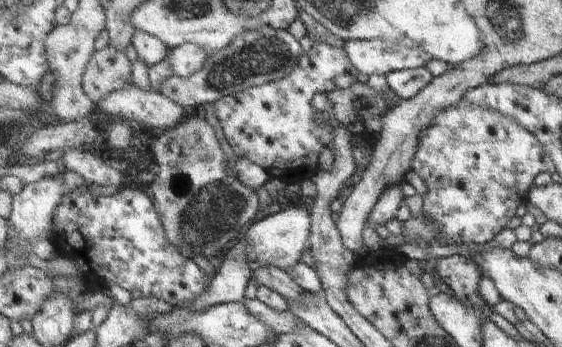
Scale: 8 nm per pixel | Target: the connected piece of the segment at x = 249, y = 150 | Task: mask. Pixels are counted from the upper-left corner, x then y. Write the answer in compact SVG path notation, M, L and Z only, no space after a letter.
M319 42L299 57L289 76L225 96L213 104L213 110L235 154L262 166L272 178L285 183L301 182L313 179L320 171L321 148L326 142L334 142L336 135L328 121L319 119L321 110L311 104L313 96L351 88L357 83L357 74L359 70L344 47Z

